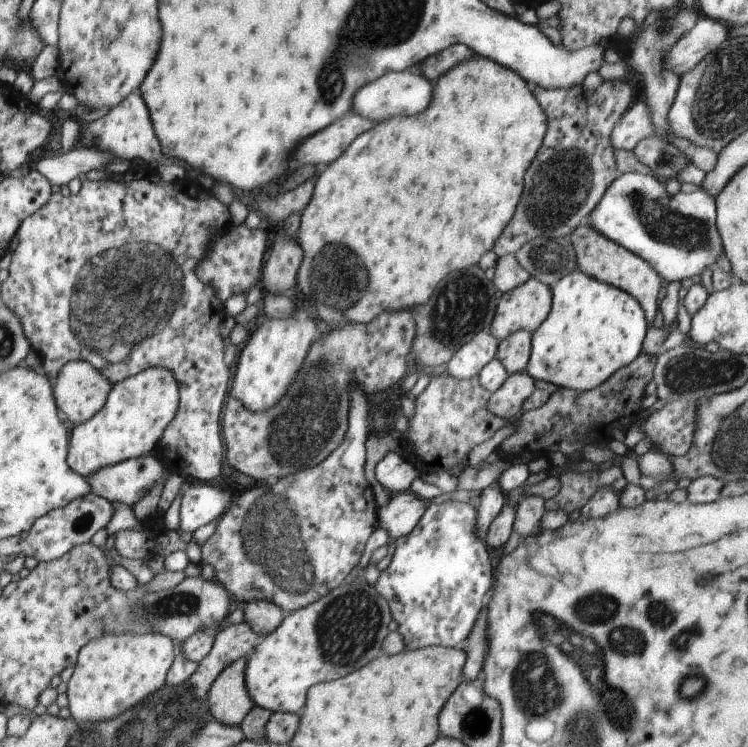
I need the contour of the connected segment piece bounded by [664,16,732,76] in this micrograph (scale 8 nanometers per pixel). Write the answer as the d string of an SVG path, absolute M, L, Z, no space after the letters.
M708 16L698 20L670 49L665 57L665 69L673 70L680 76L692 70L721 42L730 38L731 28L732 26Z

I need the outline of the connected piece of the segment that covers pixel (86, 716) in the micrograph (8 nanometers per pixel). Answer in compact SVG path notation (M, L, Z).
M106 633L86 644L80 652L67 697L71 717L77 723L100 722L117 717L164 687L174 660L174 642L162 633Z

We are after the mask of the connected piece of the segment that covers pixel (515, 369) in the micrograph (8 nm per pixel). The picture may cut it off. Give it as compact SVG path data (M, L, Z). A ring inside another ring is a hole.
M519 330L499 341L497 356L504 368L512 373L524 372L531 355L531 332Z

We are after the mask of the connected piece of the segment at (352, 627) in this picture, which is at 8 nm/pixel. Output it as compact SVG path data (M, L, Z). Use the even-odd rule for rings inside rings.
M362 580L343 582L308 606L285 614L278 628L262 637L254 652L249 655L245 683L254 704L270 710L271 713L300 713L306 704L308 689L312 685L350 674L372 662L380 654L382 642L389 633L388 624L391 620L393 618L387 600L378 594L374 585Z

